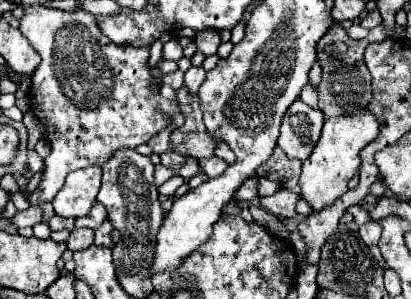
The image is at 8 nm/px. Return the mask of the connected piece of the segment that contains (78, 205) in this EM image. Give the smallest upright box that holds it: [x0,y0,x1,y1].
[52,166,102,218]

